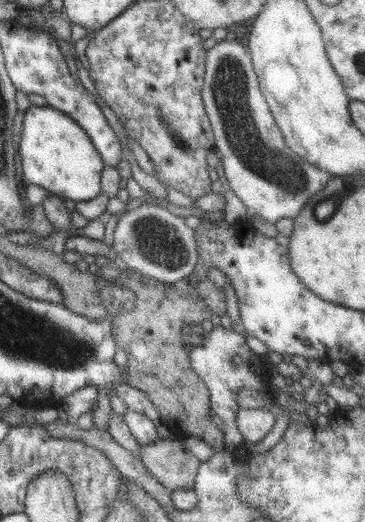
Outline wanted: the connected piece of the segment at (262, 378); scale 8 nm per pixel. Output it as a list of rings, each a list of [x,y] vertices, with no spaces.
[[[221,326],[213,328],[201,335],[202,343],[192,347],[192,371],[200,378],[209,391],[210,410],[216,420],[218,429],[222,432],[225,443],[225,452],[230,452],[240,446],[244,441],[236,427],[237,391],[248,388],[256,391],[261,396],[274,399],[270,379],[274,369],[265,363],[262,356],[254,354],[247,347],[244,337],[232,329],[227,331]]]

